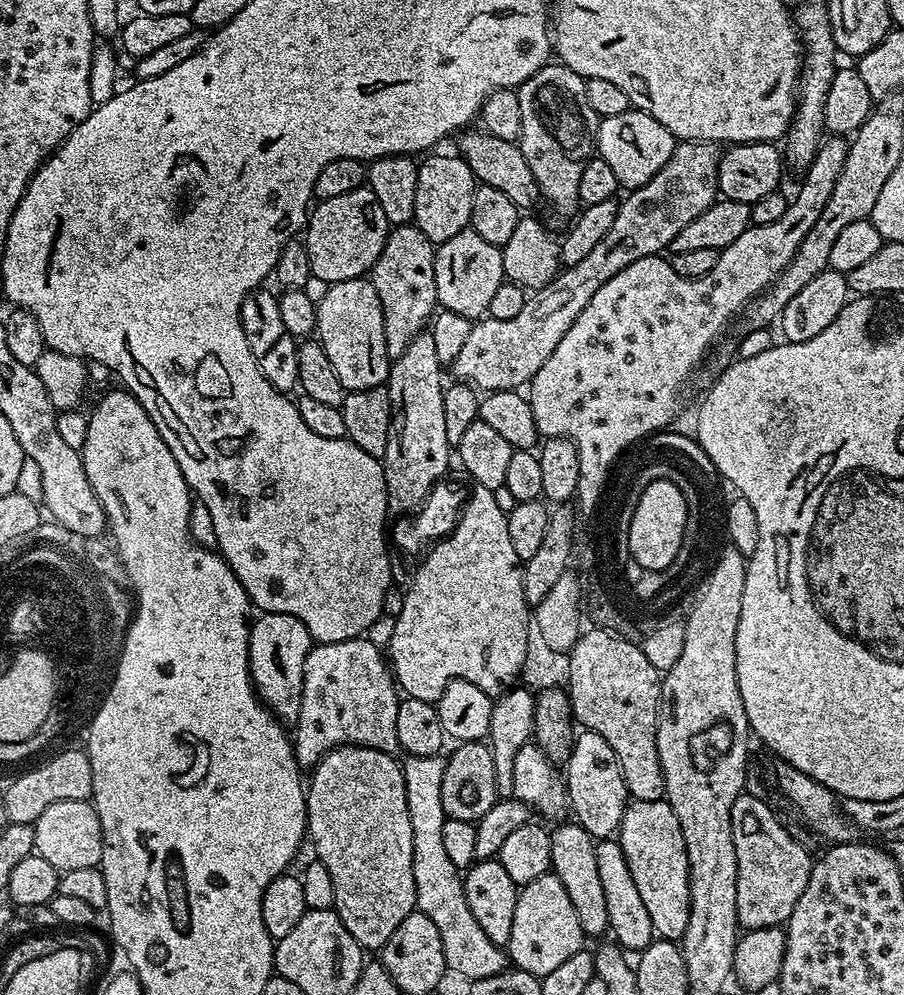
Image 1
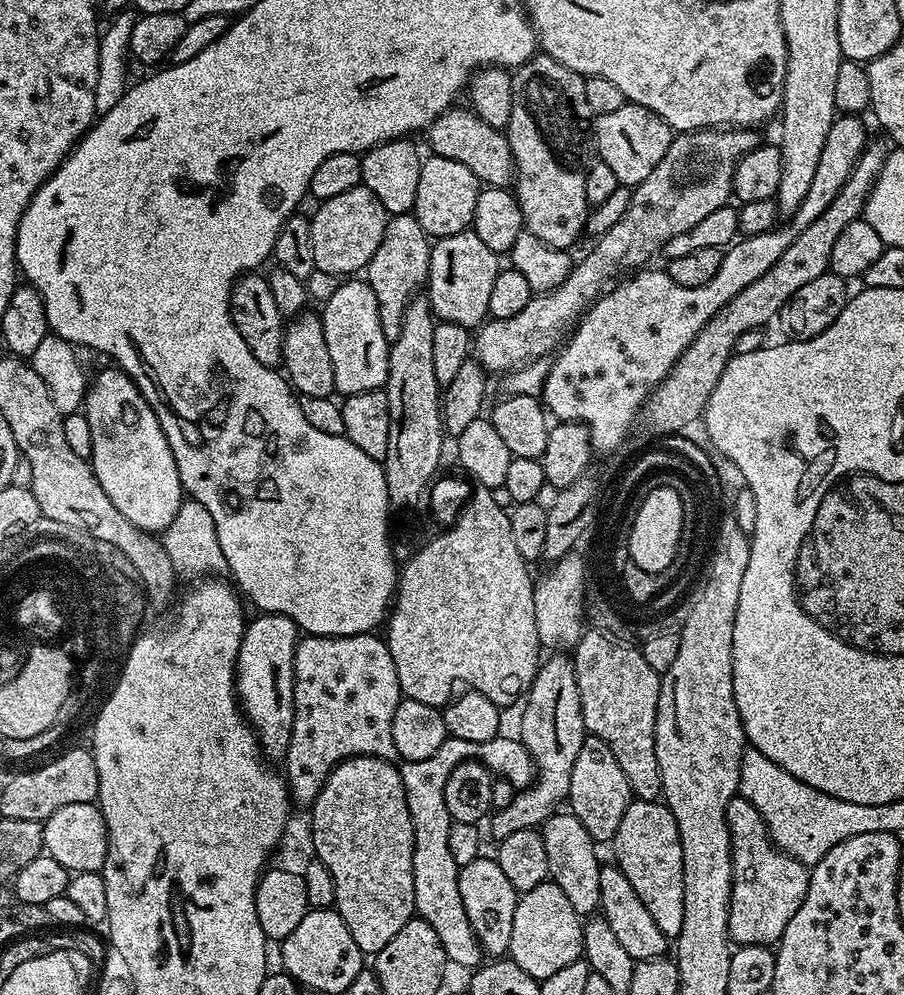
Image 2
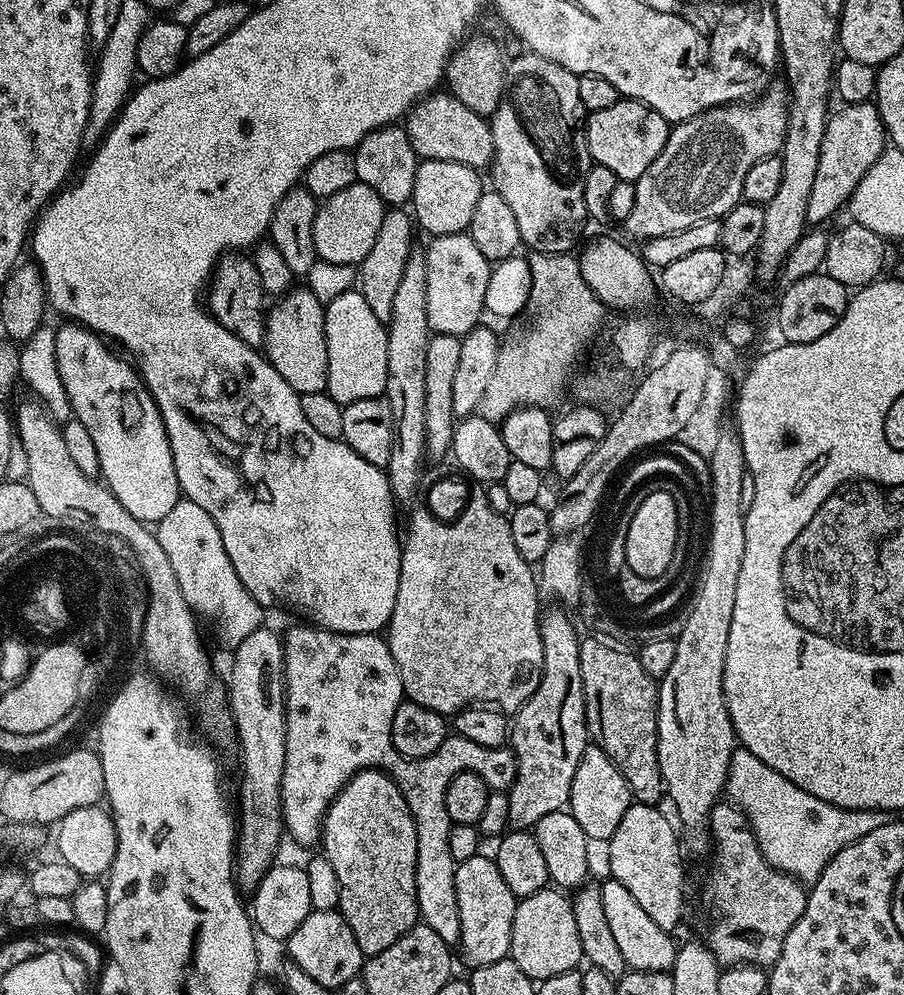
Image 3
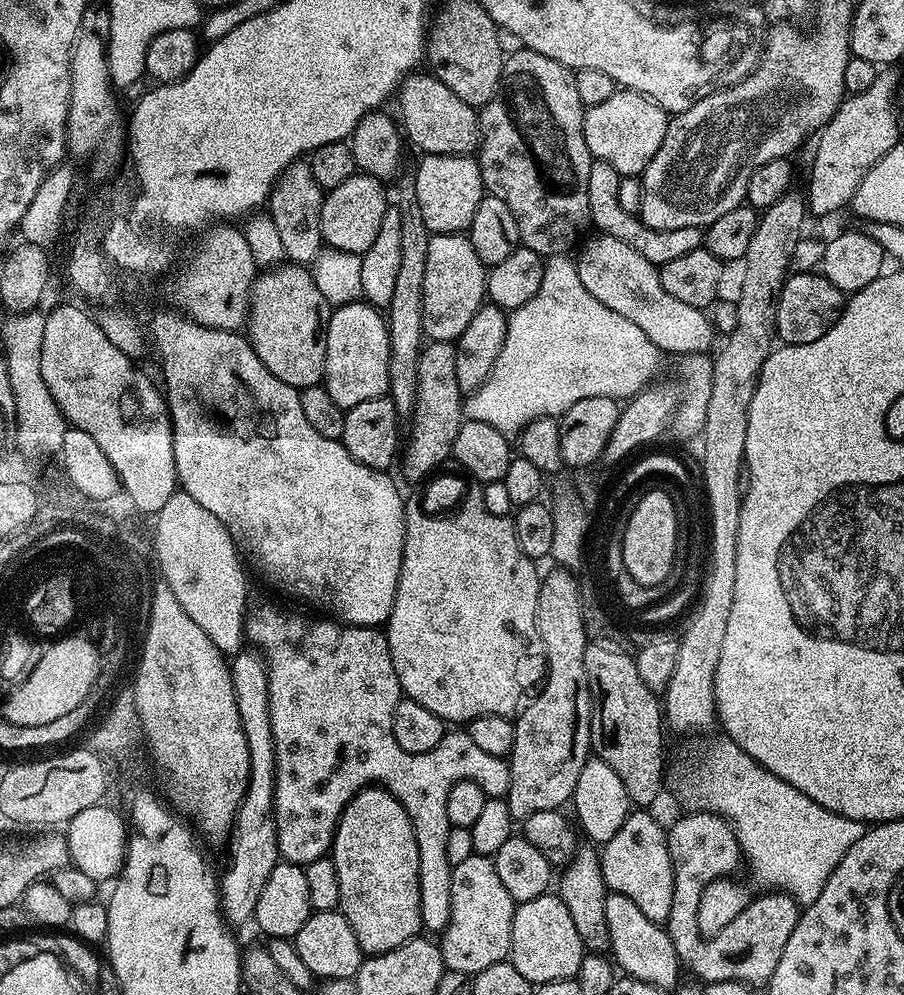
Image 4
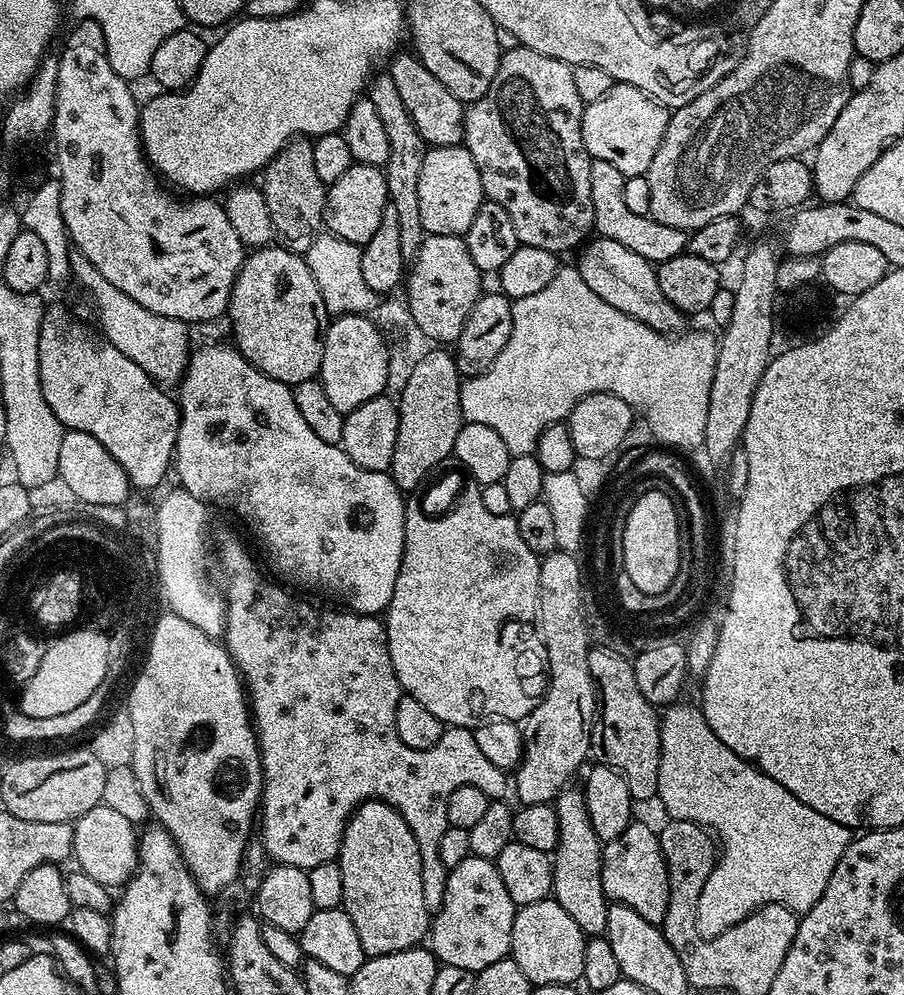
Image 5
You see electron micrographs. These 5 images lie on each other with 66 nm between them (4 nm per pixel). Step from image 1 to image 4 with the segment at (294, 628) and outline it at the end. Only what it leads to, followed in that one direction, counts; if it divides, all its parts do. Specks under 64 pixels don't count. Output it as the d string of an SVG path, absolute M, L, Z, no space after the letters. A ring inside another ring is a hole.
M241 650L230 660L234 698L238 702L238 718L242 722L242 734L246 734L246 750L250 758L250 778L246 794L236 812L236 820L228 840L230 862L220 880L221 911L229 925L234 928L244 925L247 921L249 923L255 917L262 887L267 878L270 878L270 871L280 862L276 819L273 817L276 755L274 730L270 726L268 670L263 659L255 651L252 652Z

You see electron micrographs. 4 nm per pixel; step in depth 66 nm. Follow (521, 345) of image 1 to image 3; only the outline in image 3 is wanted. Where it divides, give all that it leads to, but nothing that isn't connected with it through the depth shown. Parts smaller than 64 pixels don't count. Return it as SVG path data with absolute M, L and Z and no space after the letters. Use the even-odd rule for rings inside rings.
M769 86L759 98L751 102L721 104L719 108L711 108L694 118L679 121L669 131L666 146L662 146L662 154L658 154L658 158L650 162L650 170L646 170L646 174L634 181L634 210L630 210L630 214L622 222L622 228L630 235L637 236L637 241L643 242L662 238L666 234L678 234L678 230L686 230L698 222L720 220L727 212L732 211L741 203L746 170L750 170L754 162L762 162L762 158L777 155L784 144L790 96L783 87L780 88Z

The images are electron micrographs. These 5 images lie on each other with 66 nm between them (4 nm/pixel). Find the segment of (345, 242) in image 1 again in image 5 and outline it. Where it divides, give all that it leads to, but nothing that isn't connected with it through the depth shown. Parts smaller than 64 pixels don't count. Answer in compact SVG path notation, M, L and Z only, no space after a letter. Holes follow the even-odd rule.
M354 162L350 170L338 178L338 182L327 185L323 227L333 236L362 246L374 238L374 230L378 230L378 222L382 222L384 207L388 203L388 187L383 171L375 164Z

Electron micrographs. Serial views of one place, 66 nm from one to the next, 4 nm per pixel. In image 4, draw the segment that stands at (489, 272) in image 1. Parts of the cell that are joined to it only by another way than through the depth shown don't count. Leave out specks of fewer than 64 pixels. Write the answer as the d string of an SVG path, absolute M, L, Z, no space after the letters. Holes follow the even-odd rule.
M451 232L445 236L430 235L430 250L426 250L426 274L422 277L422 326L429 341L459 341L462 330L470 326L470 318L486 303L486 265L474 254L467 235Z

